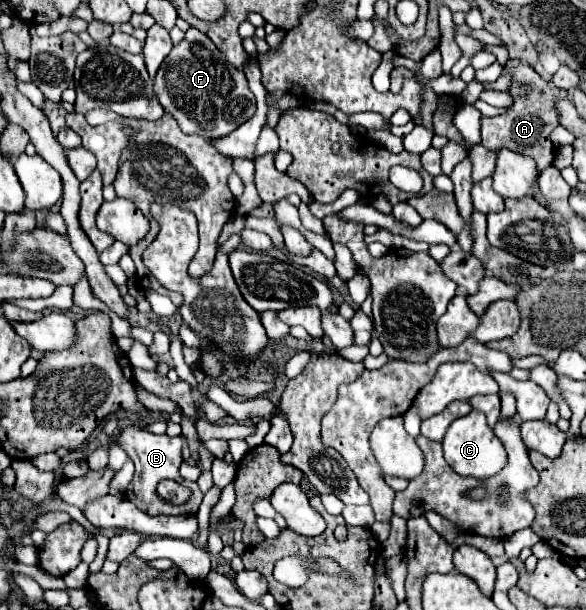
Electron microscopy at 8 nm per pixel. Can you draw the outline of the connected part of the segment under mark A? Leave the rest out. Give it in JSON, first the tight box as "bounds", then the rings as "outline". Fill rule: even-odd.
{"bounds":[481,60,567,171],"outline":[[[509,60],[505,70],[513,75],[508,91],[513,95],[514,103],[501,117],[483,117],[481,119],[481,125],[483,125],[481,127],[481,135],[483,135],[481,145],[491,151],[499,151],[499,149],[507,147],[511,151],[533,157],[537,163],[537,169],[541,171],[543,167],[553,163],[555,153],[553,153],[549,133],[559,125],[559,119],[555,113],[555,101],[557,101],[557,97],[567,97],[567,93],[551,87],[530,66],[522,64],[519,60]]]}

